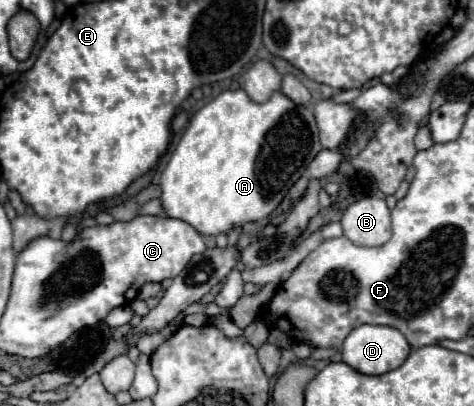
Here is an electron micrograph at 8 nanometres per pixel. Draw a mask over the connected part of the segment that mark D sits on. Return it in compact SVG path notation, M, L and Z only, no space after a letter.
M381 325L355 327L345 337L343 347L341 347L343 361L365 375L383 375L391 369L397 369L399 365L403 365L403 361L407 359L409 353L411 353L411 345L403 337L403 333L399 333L399 329L395 329L395 327L381 327Z

